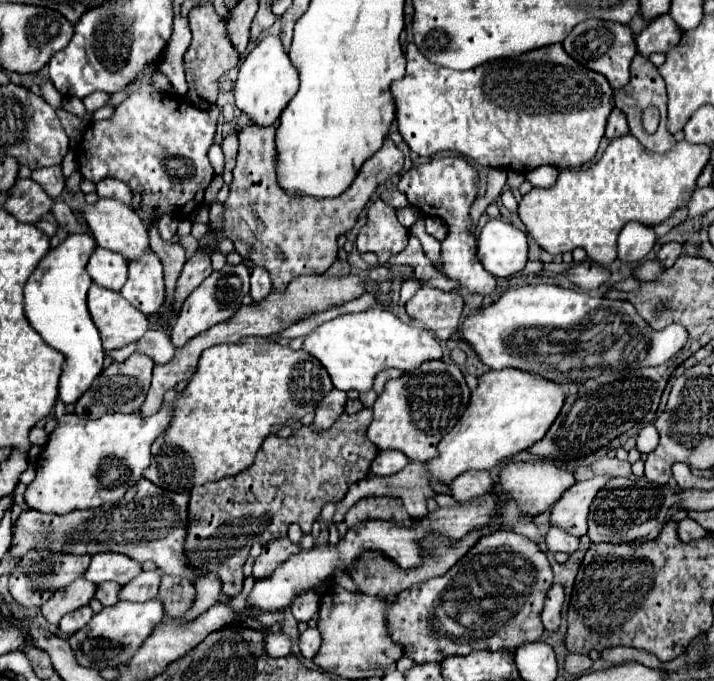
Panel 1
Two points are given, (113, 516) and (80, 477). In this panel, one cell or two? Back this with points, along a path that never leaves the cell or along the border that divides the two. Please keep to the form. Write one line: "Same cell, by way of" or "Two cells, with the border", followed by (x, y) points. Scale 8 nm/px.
Two cells, with the border (29, 509), (38, 510), (42, 513), (63, 515), (73, 512), (73, 510), (97, 509), (110, 503), (117, 503), (127, 495)

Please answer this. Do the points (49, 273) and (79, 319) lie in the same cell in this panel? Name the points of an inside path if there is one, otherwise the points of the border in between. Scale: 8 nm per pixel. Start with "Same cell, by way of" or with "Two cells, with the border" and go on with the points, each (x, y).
Same cell, by way of (77, 318)

